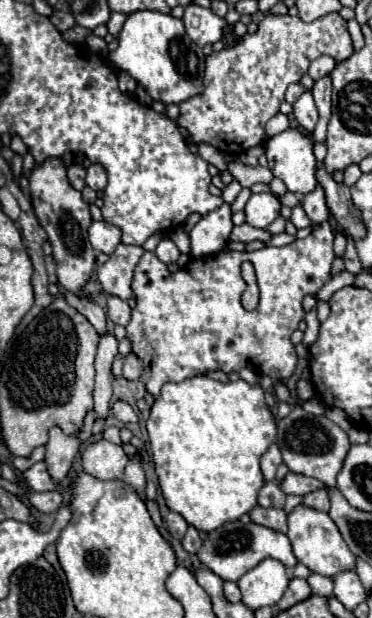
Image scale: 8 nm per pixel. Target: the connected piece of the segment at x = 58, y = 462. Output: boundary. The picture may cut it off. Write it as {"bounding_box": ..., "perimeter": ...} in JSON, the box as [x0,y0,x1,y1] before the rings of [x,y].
{"bounding_box":[46,428,82,482],"perimeter":[[[50,428],[50,440],[46,444],[46,464],[48,472],[56,482],[60,482],[72,468],[76,454],[80,452],[82,440],[76,434],[66,434],[62,428]]]}

